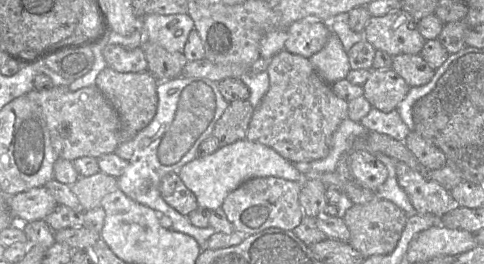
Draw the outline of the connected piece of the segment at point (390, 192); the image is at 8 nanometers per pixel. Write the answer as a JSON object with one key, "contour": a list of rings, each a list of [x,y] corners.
{"contour":[[[371,153],[387,168],[387,179],[374,193],[378,199],[384,199],[394,203],[397,207],[403,210],[407,217],[417,214],[412,206],[407,194],[399,186],[396,176],[395,162],[392,158],[381,154]]]}

